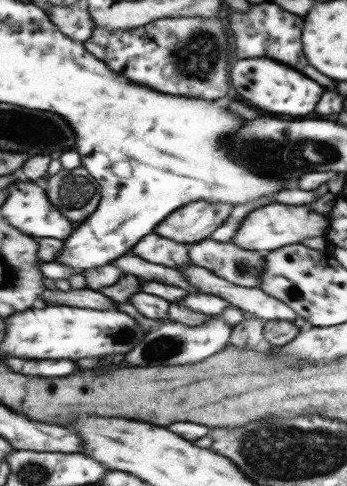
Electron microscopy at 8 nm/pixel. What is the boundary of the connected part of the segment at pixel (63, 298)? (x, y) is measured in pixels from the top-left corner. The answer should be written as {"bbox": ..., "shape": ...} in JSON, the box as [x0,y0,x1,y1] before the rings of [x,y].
{"bbox":[46,289,118,311],"shape":[[[58,289],[58,292],[46,291],[46,301],[52,305],[82,305],[84,309],[110,309],[118,311],[118,303],[94,289],[74,289],[70,293],[64,293]]]}

